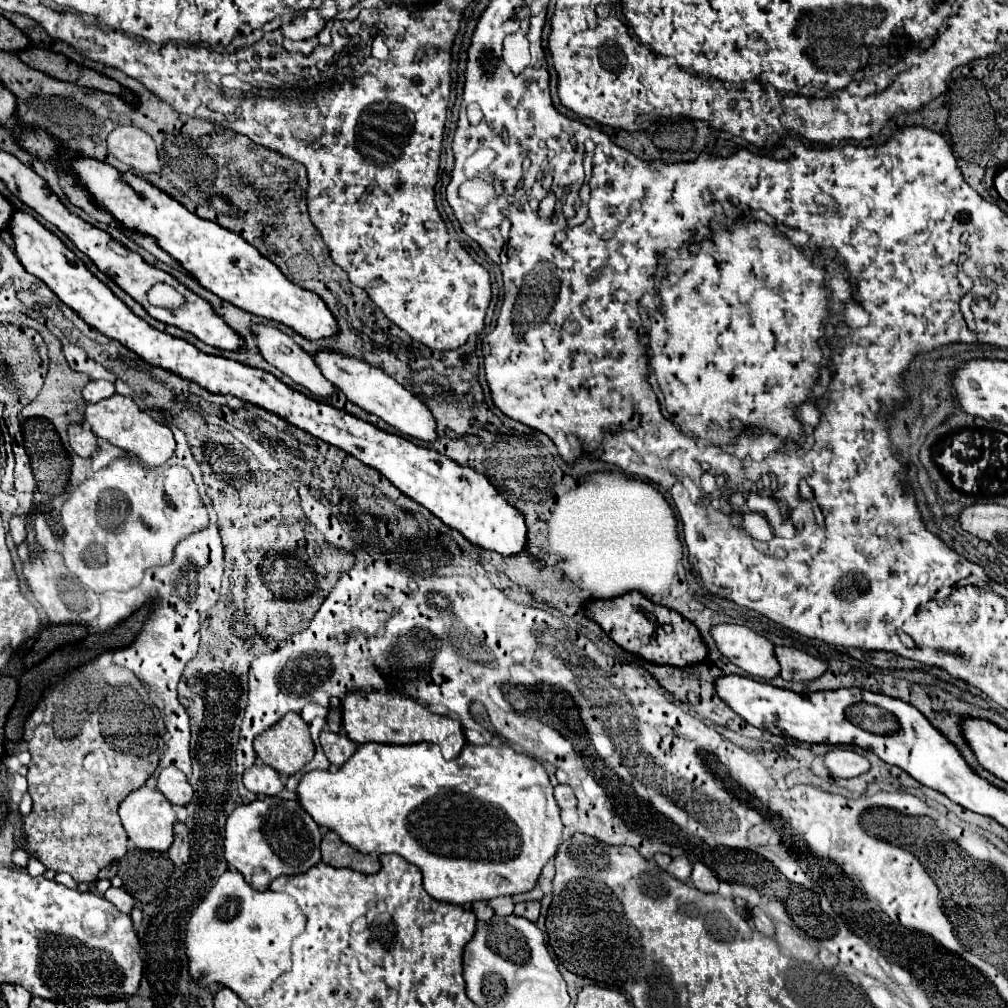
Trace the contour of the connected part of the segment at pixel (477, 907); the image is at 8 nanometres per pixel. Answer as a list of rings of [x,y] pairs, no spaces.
[[[474,902],[472,910],[474,910],[476,918],[482,920],[482,922],[488,922],[494,916],[494,910],[488,906],[488,902]]]

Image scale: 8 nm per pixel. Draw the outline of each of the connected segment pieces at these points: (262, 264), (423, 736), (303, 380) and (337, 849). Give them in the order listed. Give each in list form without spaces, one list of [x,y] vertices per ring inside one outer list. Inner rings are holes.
[[[76,158],[68,164],[68,168],[78,174],[82,184],[86,184],[98,206],[108,210],[126,228],[154,236],[160,248],[176,258],[204,288],[222,300],[254,316],[286,324],[306,340],[338,336],[338,322],[326,308],[326,302],[316,292],[292,284],[280,268],[276,268],[276,264],[254,250],[242,236],[210,220],[198,218],[180,202],[132,172],[122,174],[108,164],[86,158]]]
[[[348,694],[342,700],[344,716],[342,726],[350,740],[364,744],[364,742],[382,742],[382,744],[414,744],[414,742],[432,742],[438,744],[442,754],[450,760],[452,756],[458,756],[462,746],[466,744],[460,722],[438,716],[428,712],[424,706],[414,702],[408,696],[400,694]]]
[[[254,326],[252,330],[258,338],[258,352],[266,362],[290,376],[296,384],[308,388],[318,398],[328,398],[336,392],[334,384],[330,384],[322,372],[318,372],[314,358],[304,352],[290,336],[272,326]]]
[[[334,832],[324,834],[322,844],[320,844],[320,854],[322,854],[322,862],[334,868],[344,866],[362,874],[376,874],[380,870],[378,858],[356,852],[354,848],[344,844]]]

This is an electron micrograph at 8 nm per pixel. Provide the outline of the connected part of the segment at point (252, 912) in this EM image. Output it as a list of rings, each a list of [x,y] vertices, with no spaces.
[[[226,870],[218,878],[214,888],[208,892],[208,896],[202,900],[202,904],[194,910],[194,914],[190,916],[186,924],[184,946],[186,946],[186,956],[188,956],[190,978],[194,978],[194,982],[200,988],[208,988],[212,984],[230,988],[242,1000],[262,998],[266,990],[274,984],[274,980],[278,980],[282,972],[290,970],[290,964],[292,964],[290,942],[296,934],[304,930],[304,924],[306,924],[306,916],[290,896],[278,894],[272,890],[258,892],[246,884],[240,872]]]

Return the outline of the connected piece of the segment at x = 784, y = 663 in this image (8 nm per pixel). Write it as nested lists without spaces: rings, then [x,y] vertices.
[[[776,646],[774,650],[776,660],[780,664],[780,676],[784,680],[812,680],[824,674],[826,664],[798,648],[788,648],[788,646]]]

